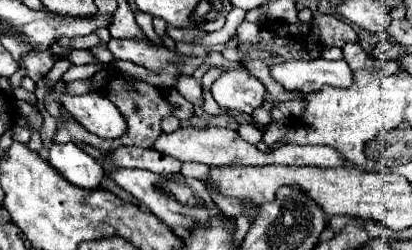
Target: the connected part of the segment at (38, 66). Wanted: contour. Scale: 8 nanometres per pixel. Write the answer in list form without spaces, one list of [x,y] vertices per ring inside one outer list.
[[[32,51],[22,59],[22,65],[28,71],[28,77],[32,77],[34,81],[38,81],[40,77],[46,77],[48,71],[54,65],[54,53],[48,51]]]

